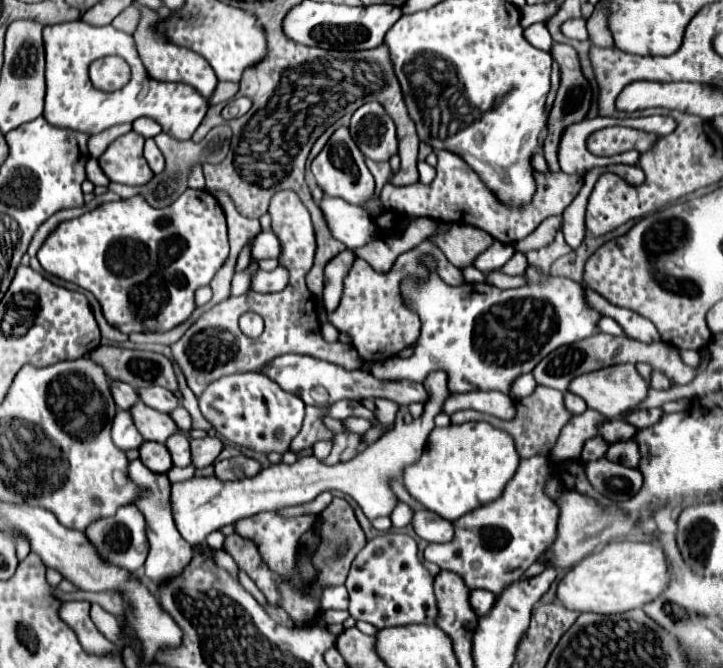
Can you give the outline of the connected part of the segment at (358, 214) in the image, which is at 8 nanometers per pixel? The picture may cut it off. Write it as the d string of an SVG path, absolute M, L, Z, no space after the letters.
M323 196L319 208L325 216L331 236L343 242L347 248L361 248L377 238L375 222L361 206L349 204L341 198Z

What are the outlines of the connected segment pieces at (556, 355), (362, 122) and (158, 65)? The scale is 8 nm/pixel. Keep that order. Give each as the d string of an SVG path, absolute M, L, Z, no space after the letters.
M593 334L585 340L561 346L557 350L553 350L551 354L547 354L535 368L533 368L533 378L537 380L537 384L541 386L549 386L555 390L565 392L565 384L569 384L569 378L573 378L573 374L585 374L589 370L599 370L601 366L613 366L613 364L637 364L637 362L651 362L647 358L653 358L653 362L659 358L659 354L655 354L655 350L647 348L647 344L631 340L627 336L611 336L611 334Z
M367 102L357 108L349 124L351 138L365 158L387 162L397 154L397 130L385 108L377 102Z
M139 6L139 10L141 10L141 22L139 22L139 28L133 34L133 38L135 38L139 56L141 56L143 64L145 64L145 68L147 68L149 76L155 78L157 82L185 82L185 84L189 84L189 86L197 90L203 98L209 98L213 88L217 86L217 78L215 78L215 72L209 66L209 62L203 56L195 54L193 50L169 44L165 38L155 34L155 26L157 26L157 22L161 18L153 10L149 10L145 6Z

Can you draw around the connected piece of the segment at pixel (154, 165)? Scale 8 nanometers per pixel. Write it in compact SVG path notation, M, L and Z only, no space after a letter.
M151 140L145 142L145 160L147 160L149 168L151 168L155 174L159 174L159 172L163 170L163 154L161 154L161 150L157 148L157 144L151 142Z

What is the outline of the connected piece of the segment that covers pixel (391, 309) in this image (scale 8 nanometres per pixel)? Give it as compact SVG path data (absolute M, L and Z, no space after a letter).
M431 236L425 238L419 246L401 254L395 260L391 272L385 272L385 274L375 272L361 258L357 258L353 262L353 266L345 278L345 290L343 290L339 305L336 310L327 314L327 320L335 328L339 328L341 332L347 332L353 338L353 346L357 348L357 352L363 360L383 360L383 358L389 358L391 354L399 354L409 344L417 342L419 330L421 330L421 320L419 320L415 310L405 306L403 294L401 294L401 281L407 276L427 280L429 270L425 266L417 264L423 254L433 254L439 260L437 270L439 270L439 276L445 280L445 283L451 286L459 286L465 283L463 276L461 276L461 270L449 264L445 254L441 250L437 250L437 246L433 244Z

